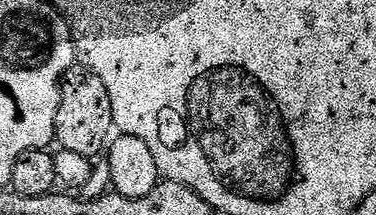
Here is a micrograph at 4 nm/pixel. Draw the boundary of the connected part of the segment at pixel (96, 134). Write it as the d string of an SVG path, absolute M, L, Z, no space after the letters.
M72 66L61 84L59 116L55 116L56 145L67 152L79 152L79 156L93 160L100 155L97 154L100 150L102 153L108 147L114 130L111 96L107 96L103 80L99 80L99 76L85 66Z

